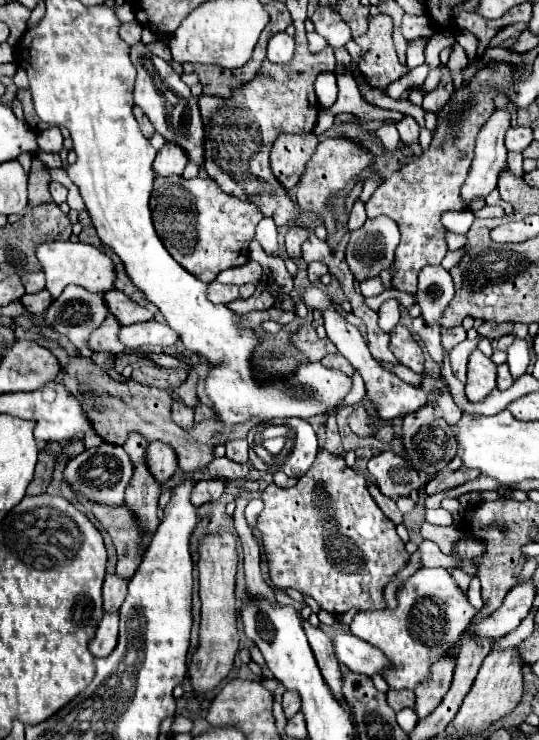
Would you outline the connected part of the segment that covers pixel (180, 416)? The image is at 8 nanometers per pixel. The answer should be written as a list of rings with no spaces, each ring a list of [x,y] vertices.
[[[174,402],[172,404],[172,414],[170,416],[184,430],[188,430],[188,428],[194,426],[194,410],[188,408],[188,406],[184,406],[182,402]]]

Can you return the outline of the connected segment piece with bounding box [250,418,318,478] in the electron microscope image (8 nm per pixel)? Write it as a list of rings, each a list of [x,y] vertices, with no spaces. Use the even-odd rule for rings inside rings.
[[[290,420],[290,432],[286,436],[286,446],[282,450],[282,454],[272,462],[266,464],[262,462],[256,452],[250,448],[250,462],[256,470],[260,472],[284,472],[290,478],[302,478],[308,468],[312,466],[316,452],[318,452],[318,444],[316,444],[316,432],[314,428],[306,422],[306,420]]]

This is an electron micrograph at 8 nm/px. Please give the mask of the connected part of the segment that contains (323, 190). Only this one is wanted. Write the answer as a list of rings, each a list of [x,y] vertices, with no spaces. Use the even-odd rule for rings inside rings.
[[[338,138],[338,140],[322,140],[314,152],[314,156],[310,158],[308,166],[306,166],[306,172],[298,184],[298,190],[296,190],[296,198],[298,198],[298,204],[300,208],[308,210],[308,212],[314,212],[318,216],[324,218],[326,222],[326,230],[332,234],[336,232],[336,222],[332,218],[332,214],[328,212],[326,208],[326,198],[330,194],[336,194],[338,190],[342,190],[350,180],[356,180],[362,170],[366,170],[368,166],[372,166],[372,160],[374,156],[368,154],[366,150],[358,148],[352,140],[348,138]]]

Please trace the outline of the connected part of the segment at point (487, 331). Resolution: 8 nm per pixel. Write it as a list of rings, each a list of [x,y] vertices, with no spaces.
[[[484,322],[482,326],[478,326],[478,334],[488,338],[492,348],[496,350],[496,344],[498,344],[498,338],[502,338],[504,334],[512,334],[512,328],[514,324],[512,322],[502,322],[502,324],[492,324],[492,322]]]

